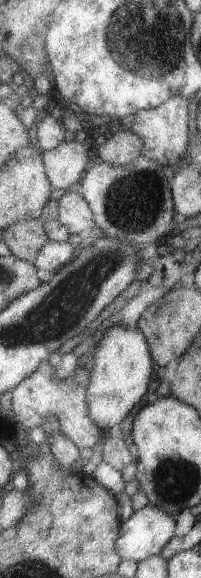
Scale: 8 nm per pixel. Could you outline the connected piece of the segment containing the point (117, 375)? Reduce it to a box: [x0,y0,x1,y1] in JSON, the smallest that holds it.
[86,324,155,434]

